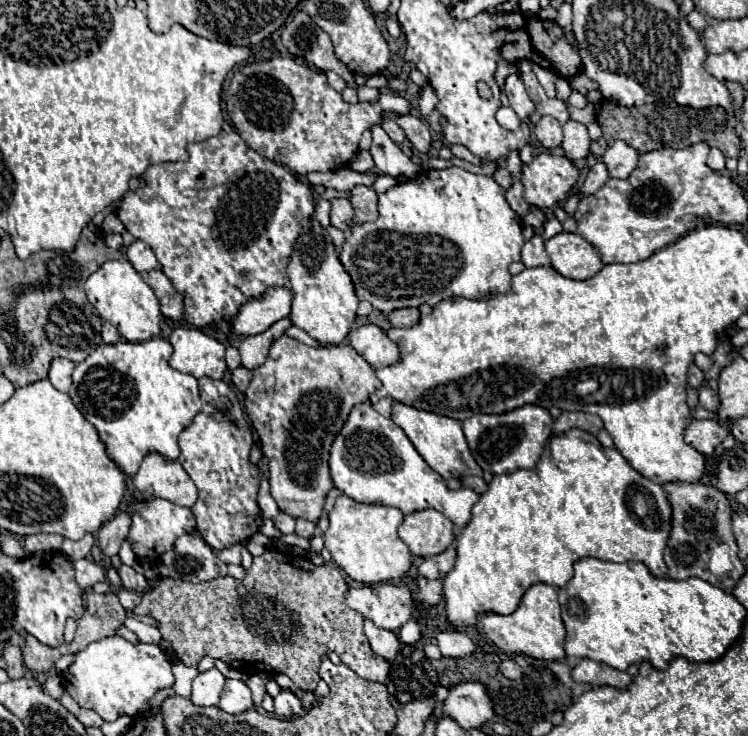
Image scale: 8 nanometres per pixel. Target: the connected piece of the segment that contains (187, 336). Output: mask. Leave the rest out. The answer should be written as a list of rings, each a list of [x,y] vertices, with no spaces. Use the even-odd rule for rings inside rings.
[[[180,327],[172,331],[170,343],[174,347],[174,353],[168,361],[170,367],[182,373],[190,373],[196,379],[200,377],[222,379],[224,377],[226,347],[220,341],[204,335],[200,329]]]

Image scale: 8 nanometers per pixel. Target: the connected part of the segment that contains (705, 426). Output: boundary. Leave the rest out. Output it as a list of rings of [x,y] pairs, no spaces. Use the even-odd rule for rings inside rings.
[[[692,419],[686,427],[684,433],[684,441],[694,447],[698,453],[710,457],[714,453],[714,449],[724,441],[724,437],[728,435],[728,429],[720,427],[716,421],[696,421]]]

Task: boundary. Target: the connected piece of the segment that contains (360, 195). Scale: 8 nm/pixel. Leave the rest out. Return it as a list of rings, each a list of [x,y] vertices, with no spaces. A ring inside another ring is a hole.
[[[356,185],[350,191],[350,203],[354,207],[354,217],[360,223],[378,219],[378,195],[376,195],[376,191],[372,187]]]

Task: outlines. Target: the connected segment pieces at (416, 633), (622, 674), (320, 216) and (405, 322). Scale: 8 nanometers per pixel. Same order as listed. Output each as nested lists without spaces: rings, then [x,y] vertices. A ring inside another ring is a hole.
[[[410,619],[410,621],[400,629],[398,637],[400,637],[400,641],[402,641],[402,643],[406,643],[406,645],[416,643],[416,641],[420,639],[420,627],[418,627],[418,623]]]
[[[582,659],[572,669],[572,679],[576,683],[588,683],[588,685],[610,685],[616,689],[624,689],[630,685],[630,675],[626,671],[616,671],[604,663],[596,663],[590,659]]]
[[[318,201],[314,215],[322,223],[322,227],[328,227],[328,221],[330,221],[328,219],[328,213],[330,213],[330,201]]]
[[[406,307],[406,309],[396,309],[388,315],[392,327],[410,327],[418,321],[420,317],[420,311],[414,309],[414,307]]]

